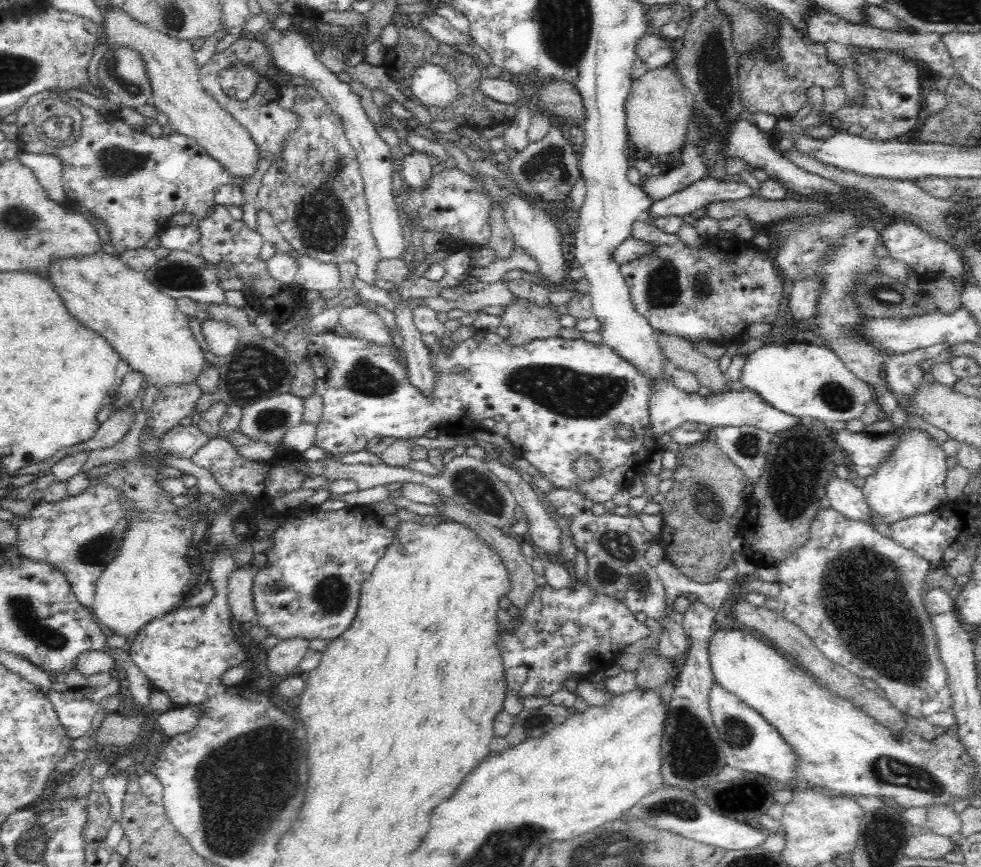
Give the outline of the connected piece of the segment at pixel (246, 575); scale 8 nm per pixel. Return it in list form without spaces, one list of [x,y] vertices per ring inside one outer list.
[[[236,566],[228,576],[228,608],[232,620],[240,623],[252,621],[257,616],[252,596],[254,573],[248,566]]]

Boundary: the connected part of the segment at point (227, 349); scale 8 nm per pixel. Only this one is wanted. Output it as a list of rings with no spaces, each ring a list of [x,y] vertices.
[[[206,318],[201,323],[201,331],[209,350],[220,358],[228,356],[240,342],[239,330],[224,321]]]

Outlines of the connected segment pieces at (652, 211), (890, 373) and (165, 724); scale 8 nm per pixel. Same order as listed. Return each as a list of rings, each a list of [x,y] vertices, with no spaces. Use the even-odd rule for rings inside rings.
[[[704,177],[690,183],[681,191],[654,202],[650,209],[640,216],[647,222],[647,217],[680,216],[705,208],[711,203],[744,200],[758,195],[746,183],[737,183],[730,179],[714,179]],[[647,216],[647,217],[646,217]]]
[[[938,343],[925,349],[916,349],[886,358],[884,379],[889,391],[902,398],[904,395],[907,398],[914,395],[924,375],[919,363],[936,358],[946,348],[949,348],[948,344]]]
[[[197,706],[172,707],[166,712],[157,714],[154,722],[156,722],[155,726],[164,732],[162,736],[169,739],[174,735],[192,730],[202,713]]]

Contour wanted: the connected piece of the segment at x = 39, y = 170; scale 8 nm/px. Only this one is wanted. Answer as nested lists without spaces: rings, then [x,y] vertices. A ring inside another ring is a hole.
[[[25,151],[18,152],[17,157],[36,175],[40,186],[45,188],[48,198],[61,204],[66,201],[65,190],[61,183],[62,159],[58,155]]]

